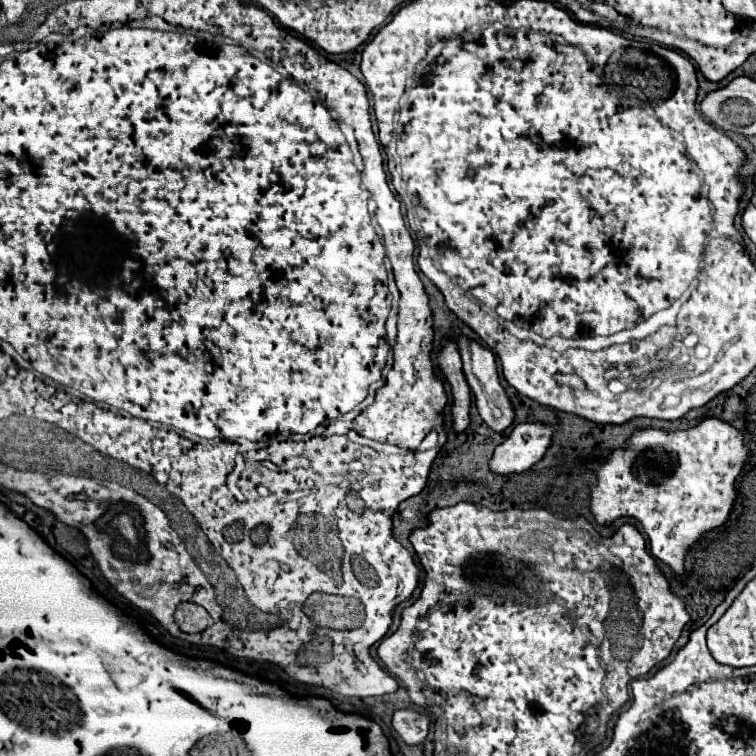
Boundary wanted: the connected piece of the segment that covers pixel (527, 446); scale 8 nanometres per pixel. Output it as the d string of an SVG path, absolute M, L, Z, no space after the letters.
M526 422L512 428L502 444L496 446L490 470L496 474L518 474L542 460L552 444L554 428L544 422Z

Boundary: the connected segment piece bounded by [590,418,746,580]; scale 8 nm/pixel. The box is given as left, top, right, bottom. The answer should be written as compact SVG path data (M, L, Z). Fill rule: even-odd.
M718 418L680 432L638 430L626 450L614 450L606 464L594 466L598 484L592 488L590 508L598 524L620 516L638 520L652 542L652 554L684 580L684 554L708 530L728 520L736 498L734 478L746 464L742 434Z

